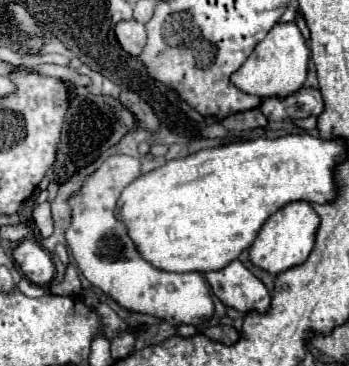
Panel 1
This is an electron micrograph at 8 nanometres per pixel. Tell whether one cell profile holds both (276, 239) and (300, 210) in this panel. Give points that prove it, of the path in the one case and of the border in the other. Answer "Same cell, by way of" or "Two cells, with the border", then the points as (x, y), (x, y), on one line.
Same cell, by way of (281, 239), (298, 218)

